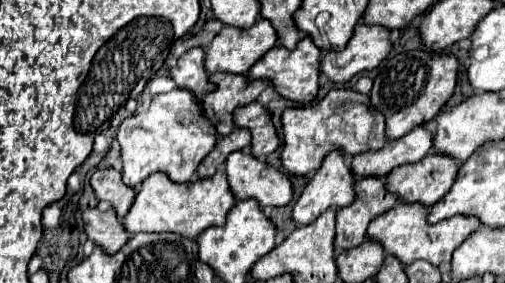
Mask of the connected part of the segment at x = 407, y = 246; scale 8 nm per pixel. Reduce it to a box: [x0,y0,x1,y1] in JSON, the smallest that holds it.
[369,202,481,266]

